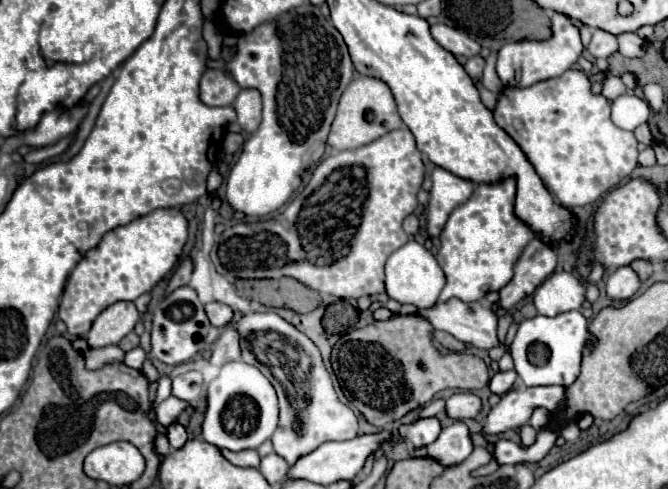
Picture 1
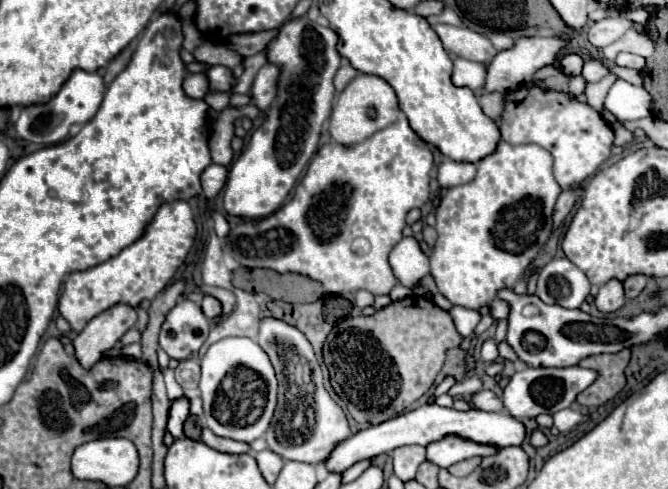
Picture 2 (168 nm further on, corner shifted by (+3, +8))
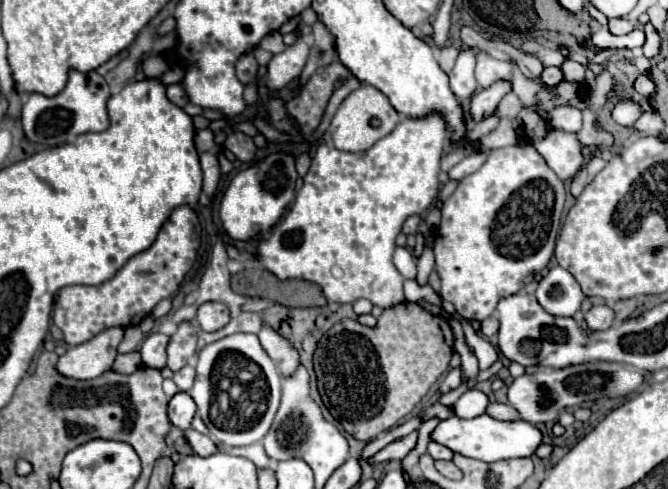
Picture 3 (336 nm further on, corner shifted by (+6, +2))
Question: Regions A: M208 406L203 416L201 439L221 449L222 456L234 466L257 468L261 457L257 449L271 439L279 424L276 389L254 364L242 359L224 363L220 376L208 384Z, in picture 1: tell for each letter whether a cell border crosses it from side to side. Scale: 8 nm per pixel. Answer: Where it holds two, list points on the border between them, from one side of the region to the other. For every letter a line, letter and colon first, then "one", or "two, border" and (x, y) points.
A: two, border (221, 449), (224, 447), (234, 451), (248, 448), (256, 449)

